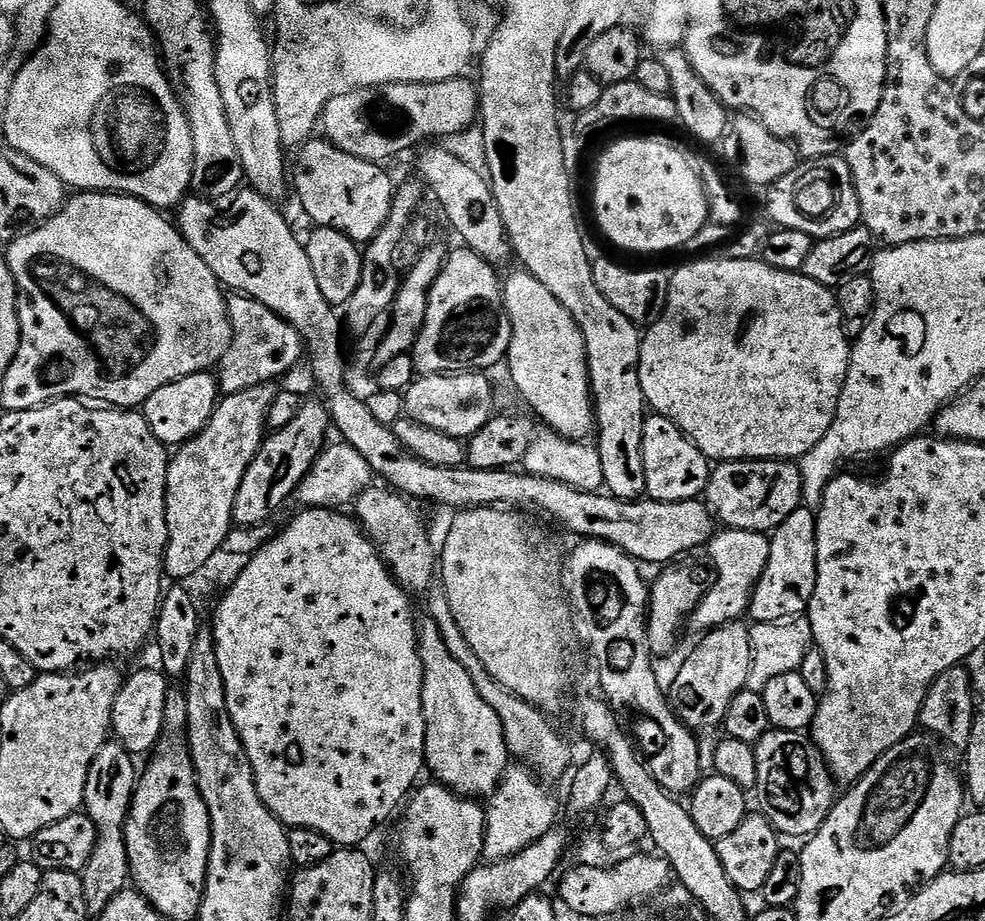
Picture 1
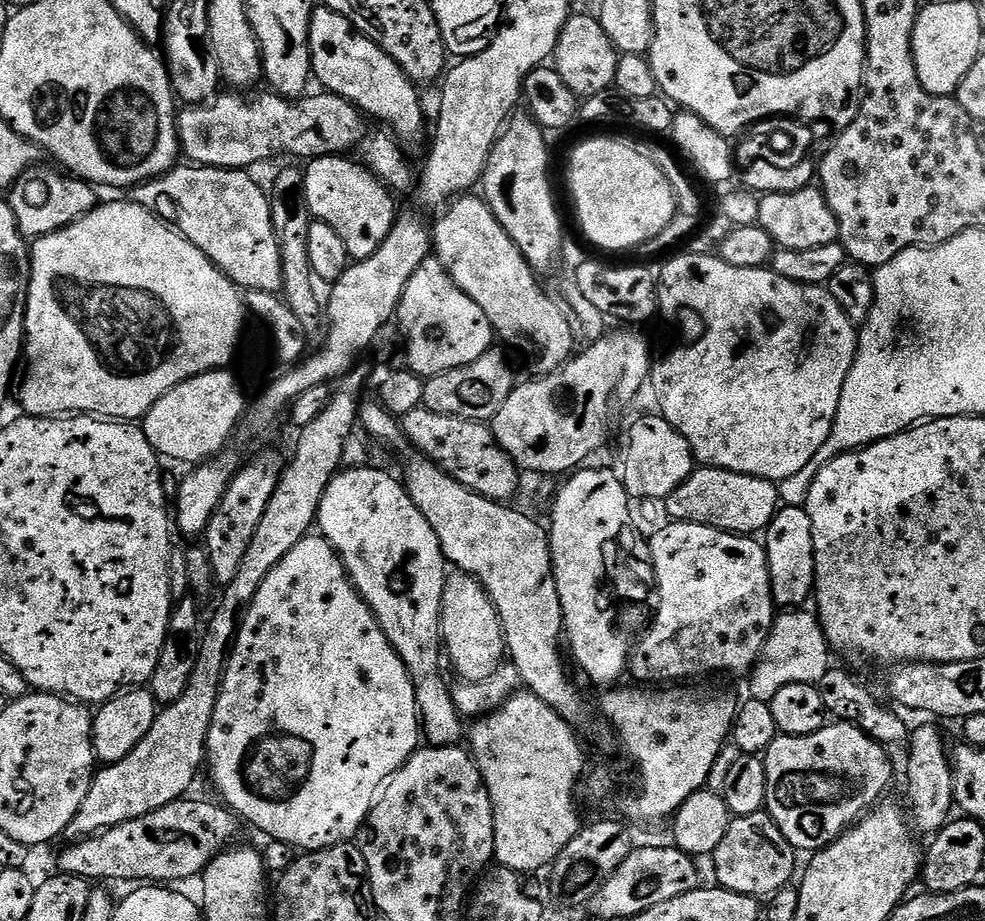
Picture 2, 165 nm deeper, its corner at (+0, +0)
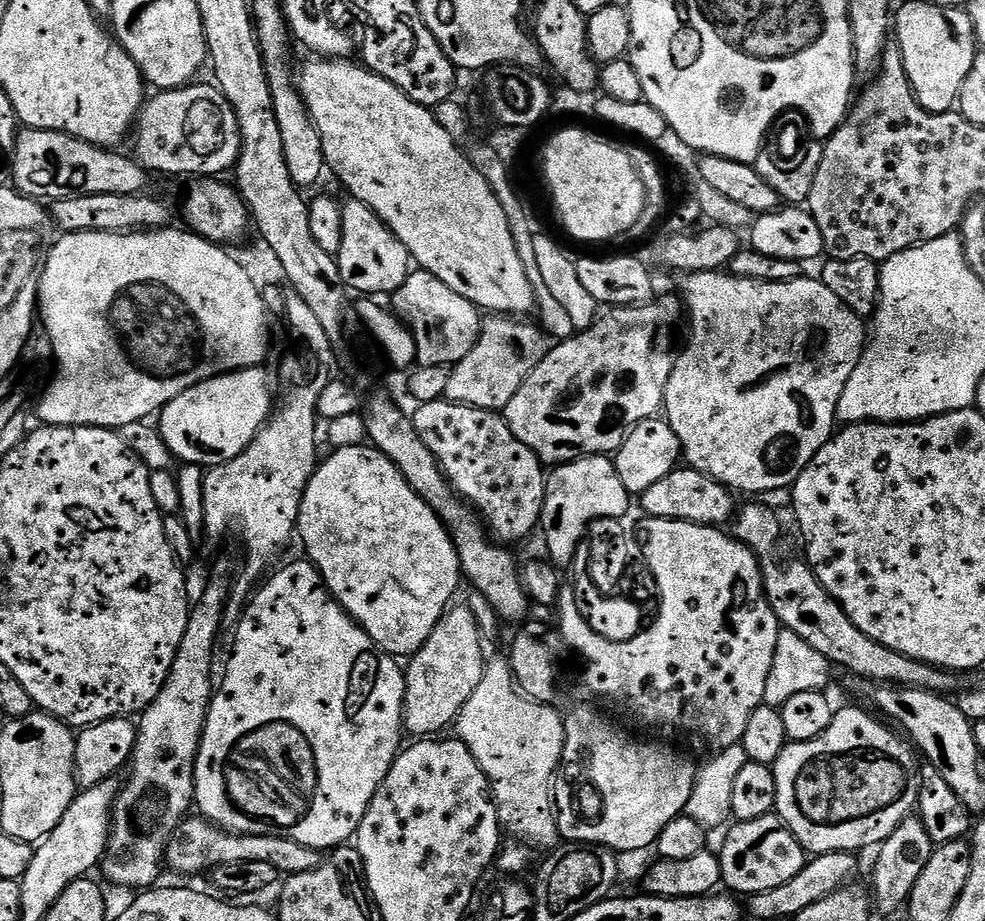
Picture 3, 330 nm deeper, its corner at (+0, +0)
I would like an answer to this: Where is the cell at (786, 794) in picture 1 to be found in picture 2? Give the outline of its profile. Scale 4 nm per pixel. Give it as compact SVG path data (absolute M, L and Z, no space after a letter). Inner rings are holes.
M828 722L822 730L805 736L777 735L776 740L763 753L766 766L766 811L772 821L786 834L793 848L801 853L815 854L834 843L847 828L861 816L867 816L881 803L884 791L892 780L892 764L888 761L885 745L871 740L854 724Z

